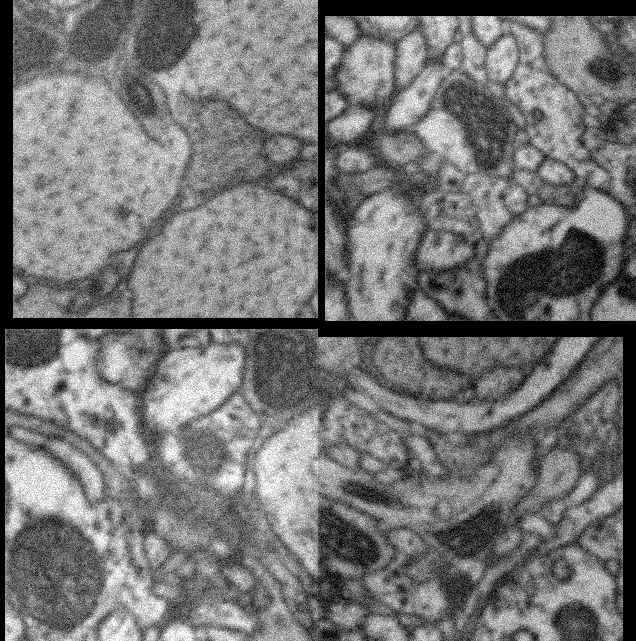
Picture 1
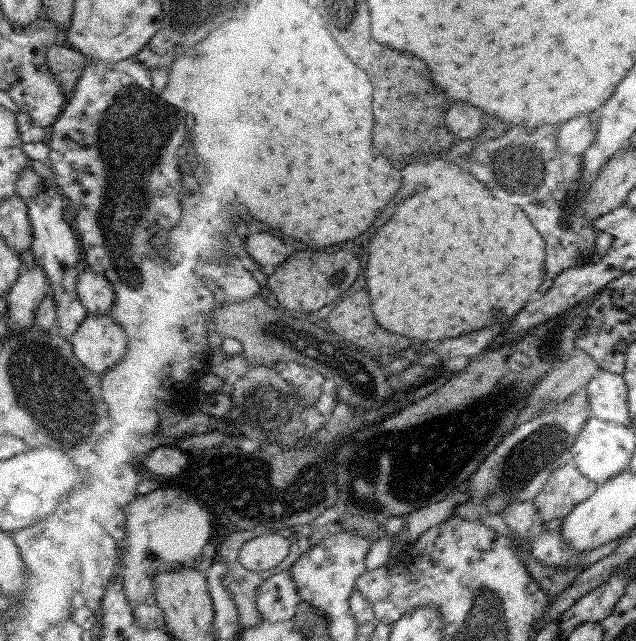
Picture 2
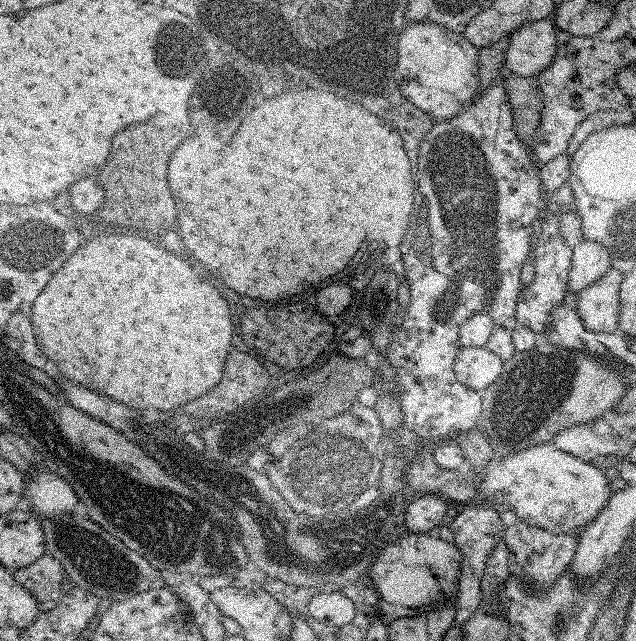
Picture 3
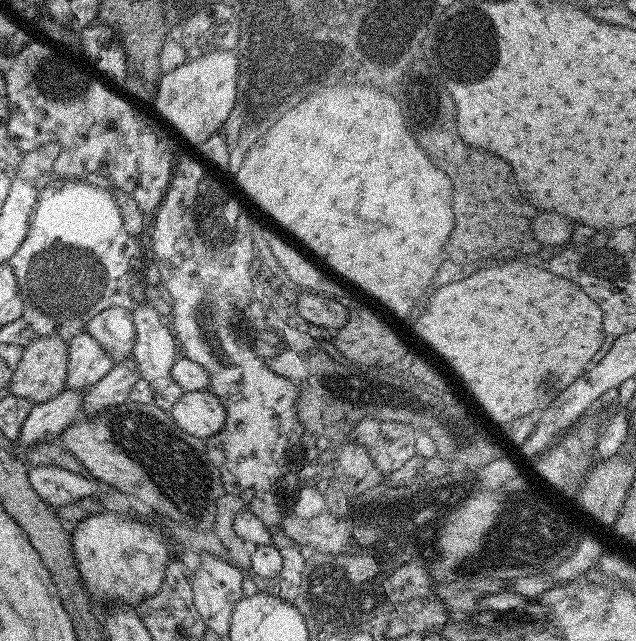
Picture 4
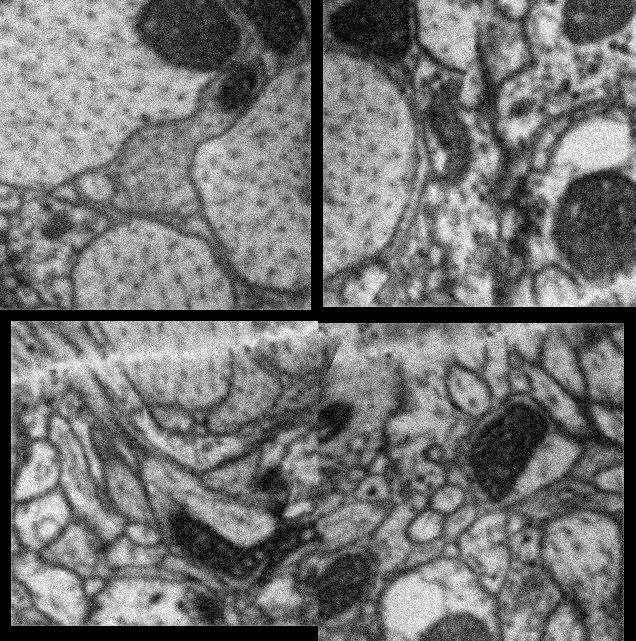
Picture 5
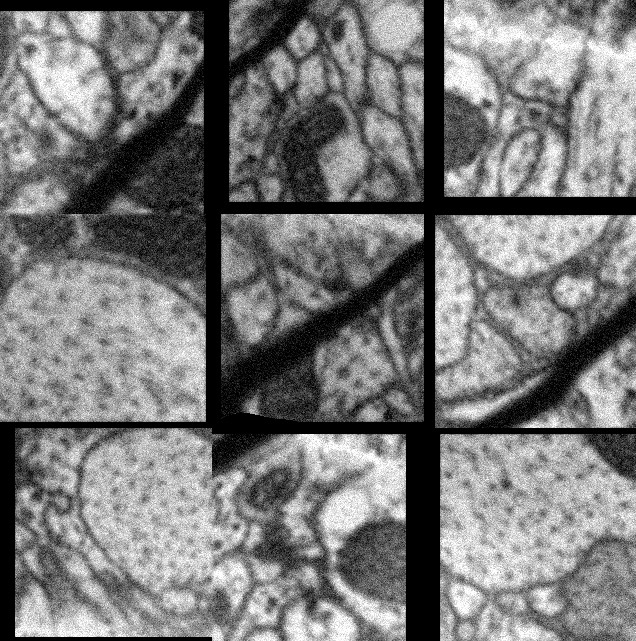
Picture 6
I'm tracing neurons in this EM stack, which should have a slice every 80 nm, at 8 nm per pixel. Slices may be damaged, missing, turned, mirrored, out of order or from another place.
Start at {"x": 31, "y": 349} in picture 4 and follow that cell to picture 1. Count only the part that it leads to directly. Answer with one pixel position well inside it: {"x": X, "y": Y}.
{"x": 368, "y": 78}

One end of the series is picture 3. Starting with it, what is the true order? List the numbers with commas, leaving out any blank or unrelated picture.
3, 2, 4, 5, 1, 6

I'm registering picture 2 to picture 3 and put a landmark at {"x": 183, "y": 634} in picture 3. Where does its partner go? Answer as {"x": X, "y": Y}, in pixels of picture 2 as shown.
{"x": 419, "y": 573}

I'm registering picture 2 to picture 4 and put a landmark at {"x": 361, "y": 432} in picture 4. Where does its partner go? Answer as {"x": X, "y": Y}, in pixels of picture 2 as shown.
{"x": 275, "y": 371}

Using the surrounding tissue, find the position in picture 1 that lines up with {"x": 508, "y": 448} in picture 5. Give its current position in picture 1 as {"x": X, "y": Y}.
{"x": 470, "y": 116}

